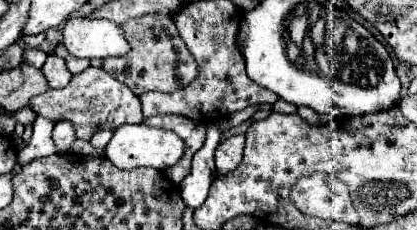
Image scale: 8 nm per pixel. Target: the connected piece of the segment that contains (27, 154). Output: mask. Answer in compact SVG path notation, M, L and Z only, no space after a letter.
M37 117L37 121L33 123L33 137L31 137L29 145L23 151L19 151L17 159L21 165L25 165L37 157L47 157L47 155L57 153L57 147L53 143L49 131L53 131L53 123Z

